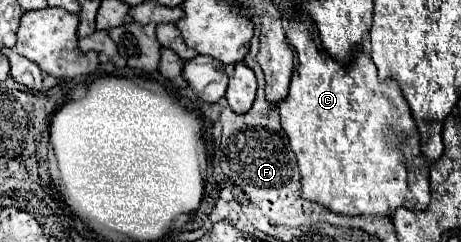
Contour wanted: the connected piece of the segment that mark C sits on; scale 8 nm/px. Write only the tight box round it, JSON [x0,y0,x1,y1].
[279,16,431,216]

